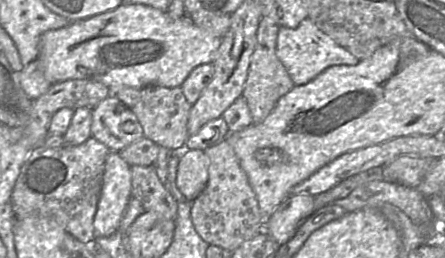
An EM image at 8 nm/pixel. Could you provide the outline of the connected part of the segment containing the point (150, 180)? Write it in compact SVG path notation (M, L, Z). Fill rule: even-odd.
M152 165L131 166L132 197L140 201L145 212L155 212L175 221L178 202L160 181Z

